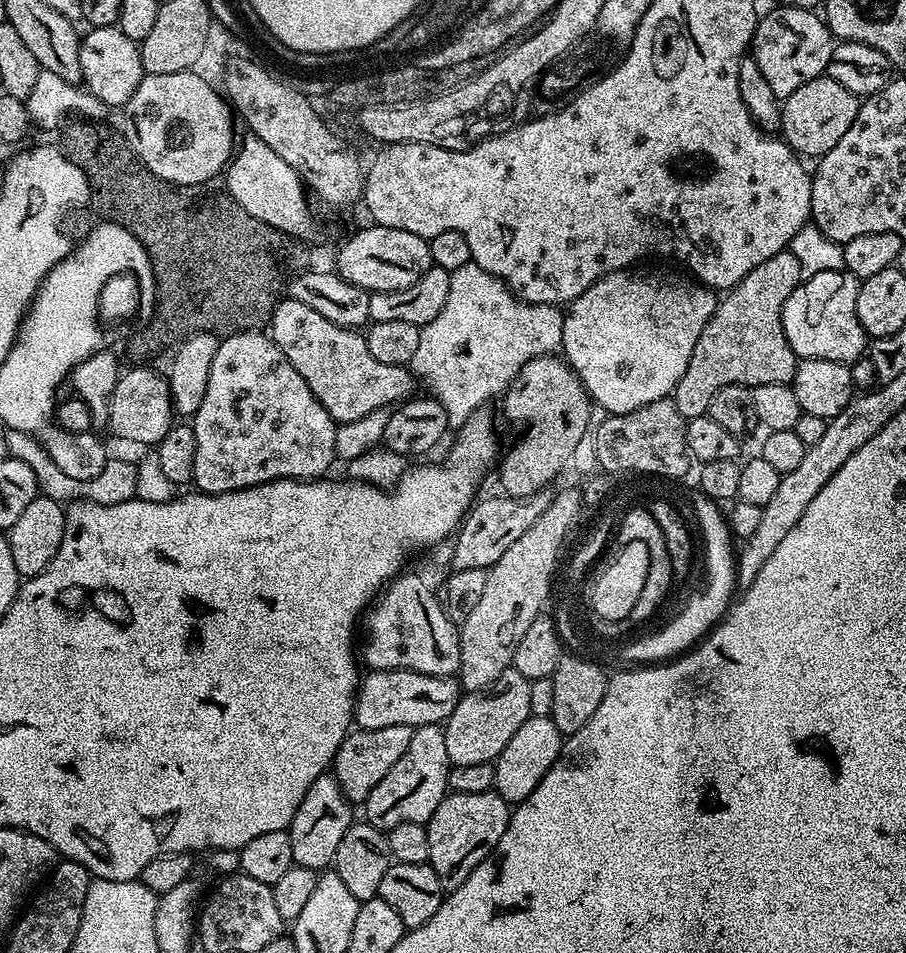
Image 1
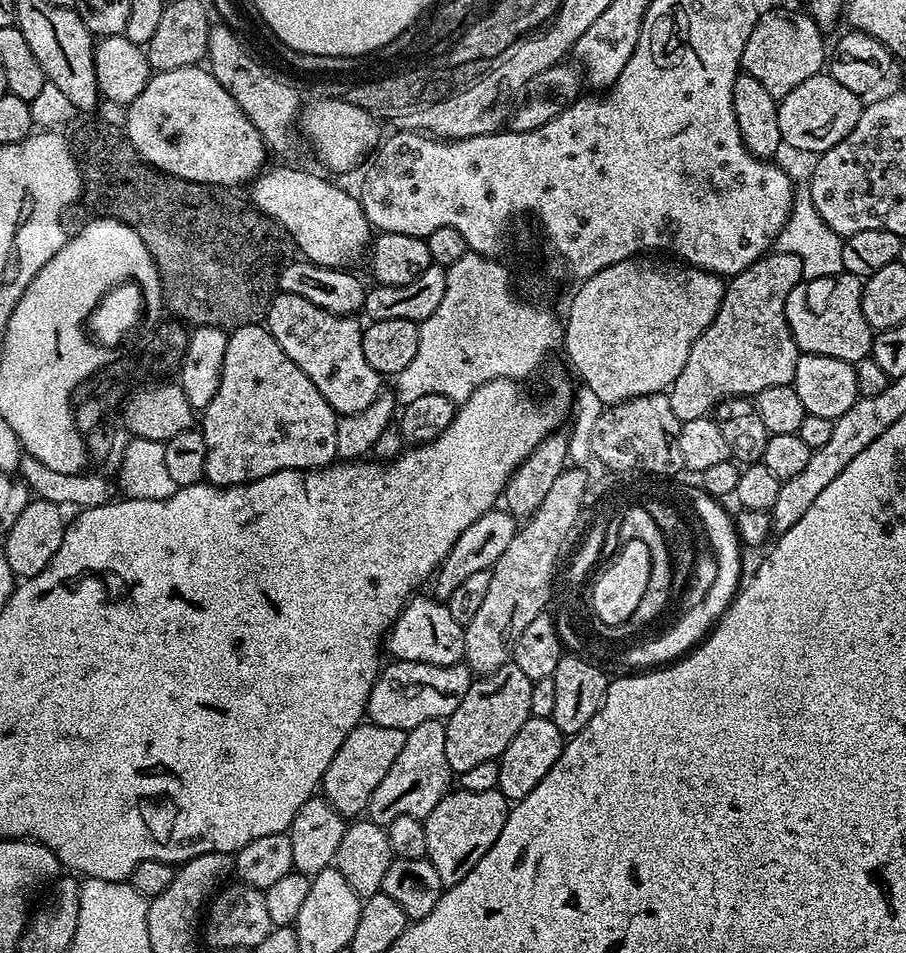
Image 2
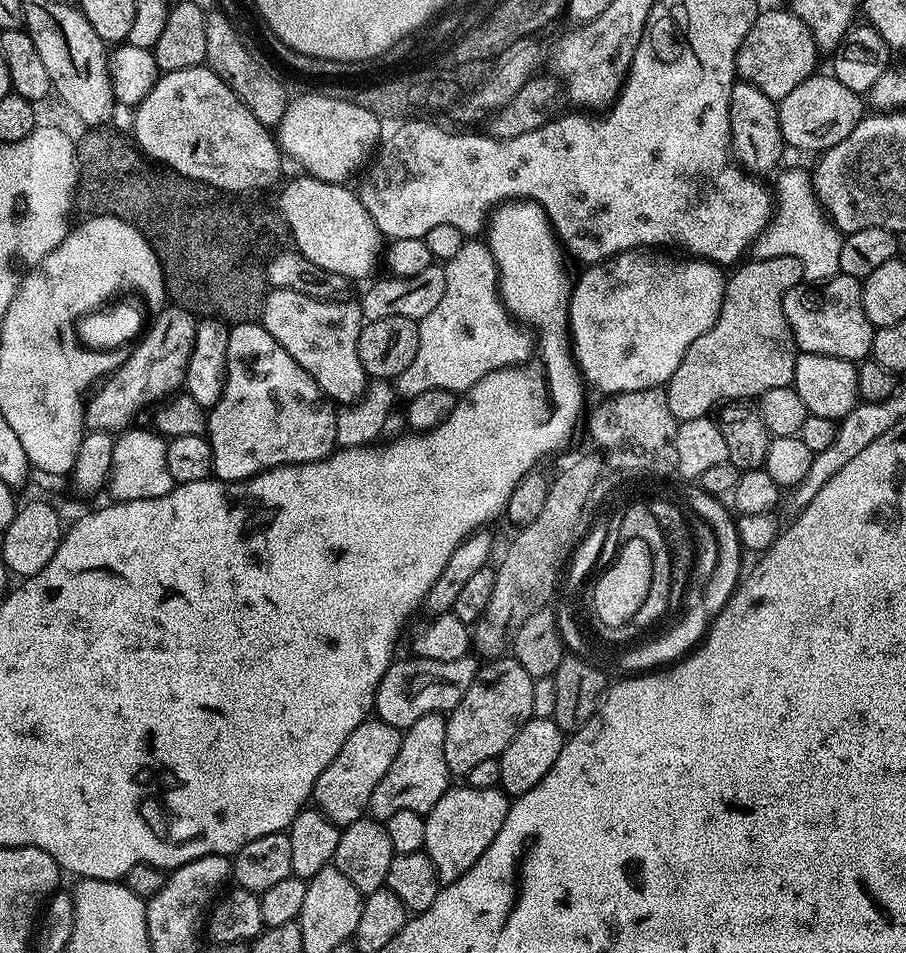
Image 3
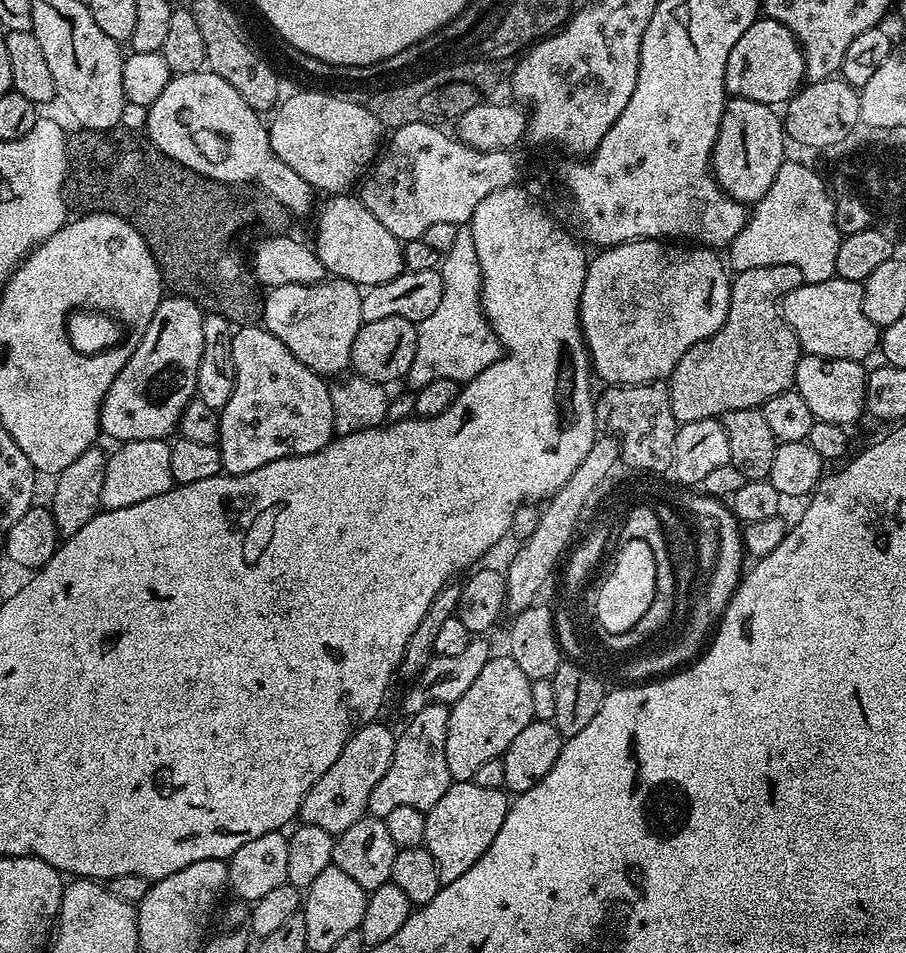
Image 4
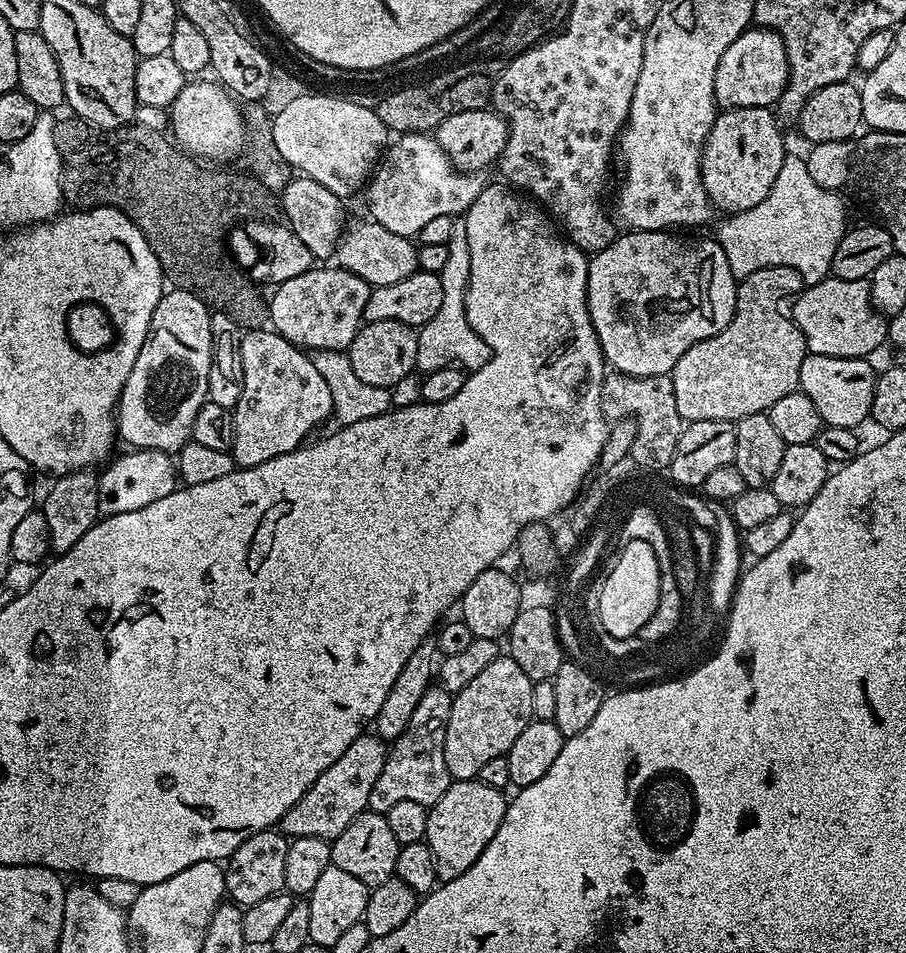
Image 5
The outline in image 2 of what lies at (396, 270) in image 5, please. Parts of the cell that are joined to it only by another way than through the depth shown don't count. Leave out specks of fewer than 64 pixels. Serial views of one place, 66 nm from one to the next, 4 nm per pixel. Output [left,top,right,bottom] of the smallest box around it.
[251,168,374,269]

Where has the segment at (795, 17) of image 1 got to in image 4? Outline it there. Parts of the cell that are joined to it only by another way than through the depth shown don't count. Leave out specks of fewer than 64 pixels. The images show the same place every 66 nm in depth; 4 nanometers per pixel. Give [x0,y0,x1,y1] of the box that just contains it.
[724,18,805,106]

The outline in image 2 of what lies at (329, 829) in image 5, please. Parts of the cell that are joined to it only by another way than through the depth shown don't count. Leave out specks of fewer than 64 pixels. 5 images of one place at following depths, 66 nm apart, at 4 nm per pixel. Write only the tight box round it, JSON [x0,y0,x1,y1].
[322,722,405,818]

